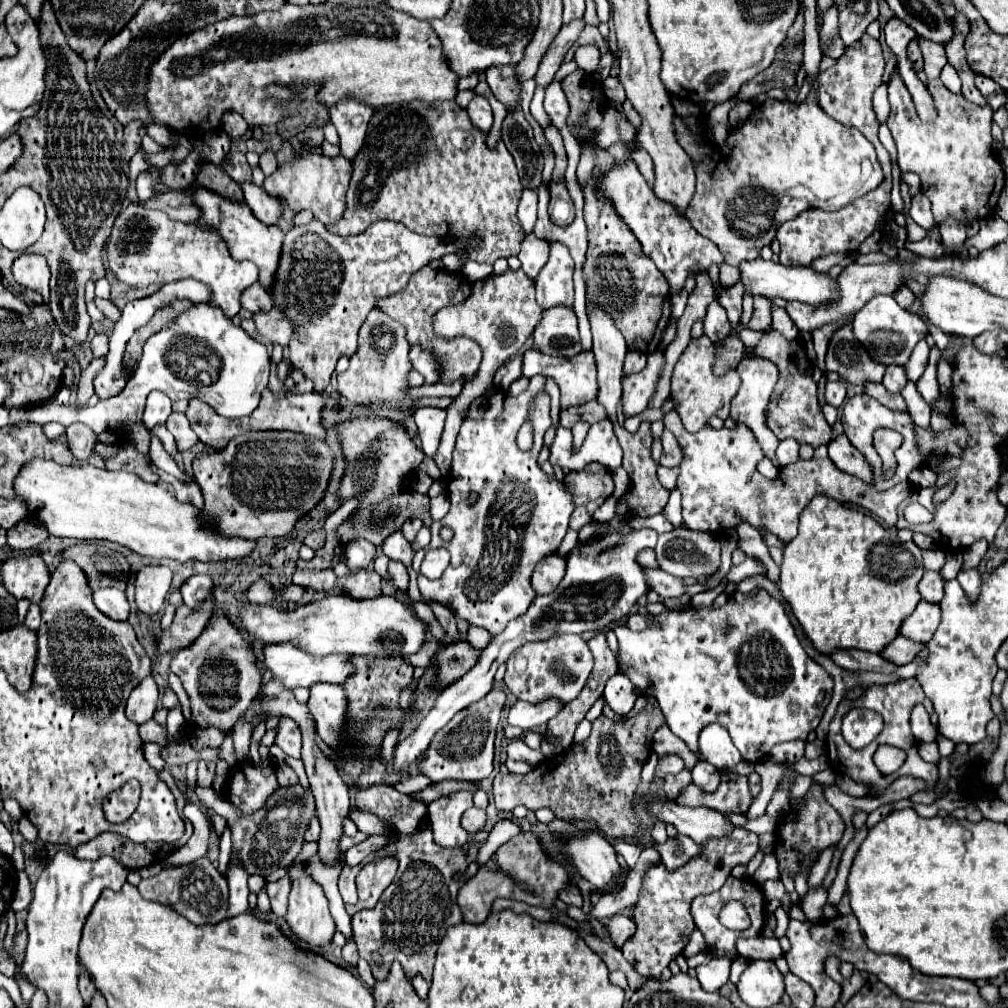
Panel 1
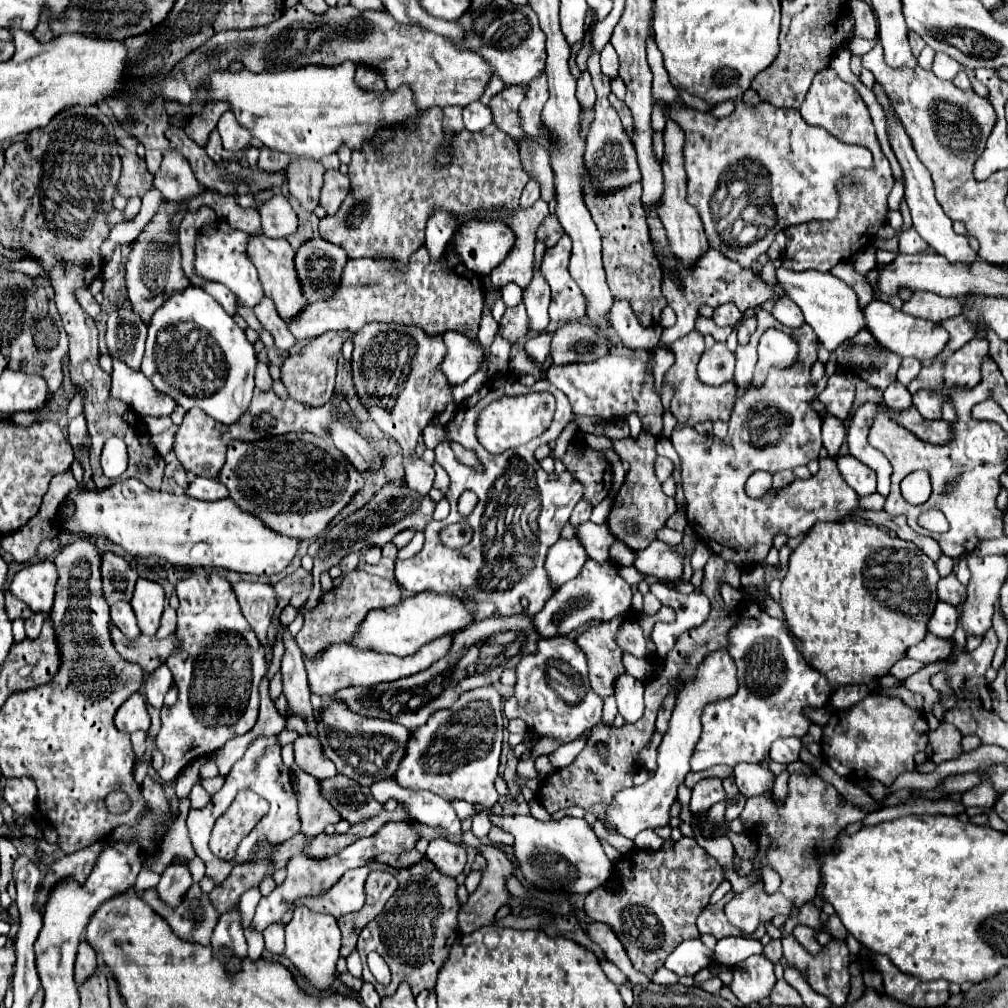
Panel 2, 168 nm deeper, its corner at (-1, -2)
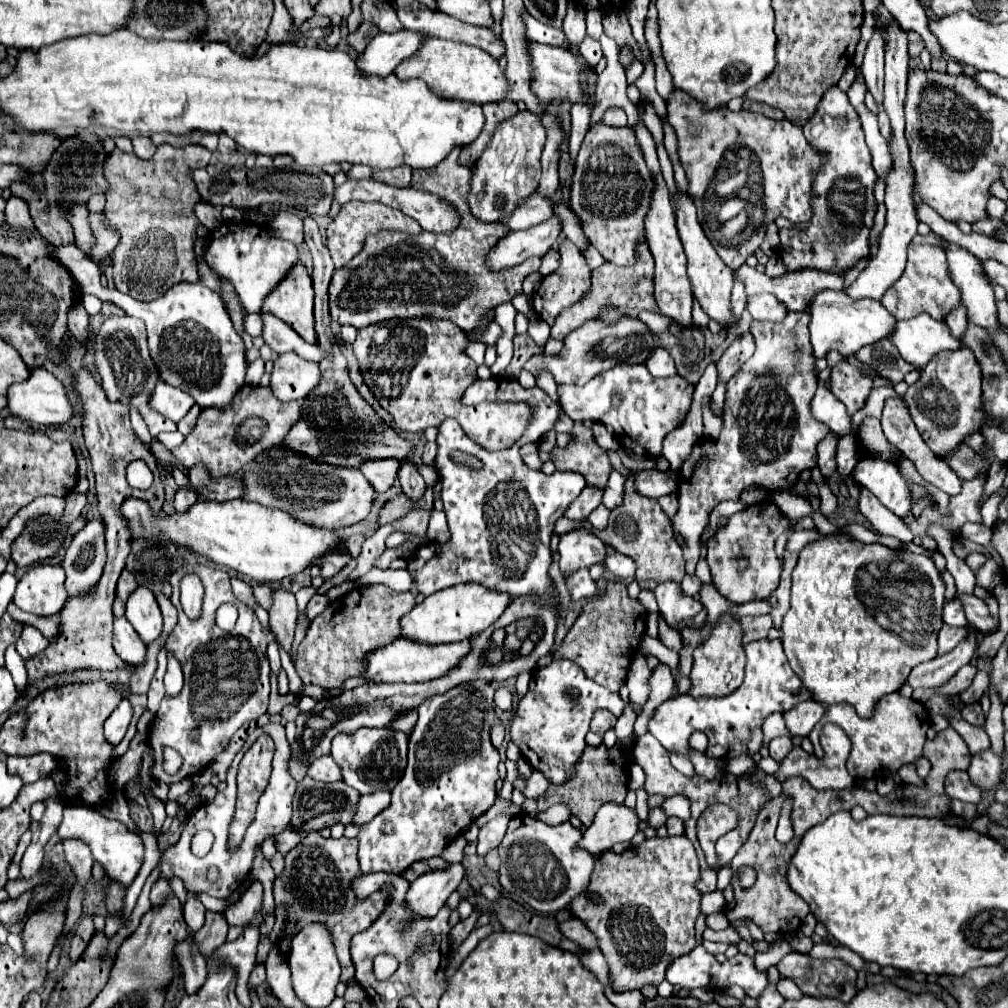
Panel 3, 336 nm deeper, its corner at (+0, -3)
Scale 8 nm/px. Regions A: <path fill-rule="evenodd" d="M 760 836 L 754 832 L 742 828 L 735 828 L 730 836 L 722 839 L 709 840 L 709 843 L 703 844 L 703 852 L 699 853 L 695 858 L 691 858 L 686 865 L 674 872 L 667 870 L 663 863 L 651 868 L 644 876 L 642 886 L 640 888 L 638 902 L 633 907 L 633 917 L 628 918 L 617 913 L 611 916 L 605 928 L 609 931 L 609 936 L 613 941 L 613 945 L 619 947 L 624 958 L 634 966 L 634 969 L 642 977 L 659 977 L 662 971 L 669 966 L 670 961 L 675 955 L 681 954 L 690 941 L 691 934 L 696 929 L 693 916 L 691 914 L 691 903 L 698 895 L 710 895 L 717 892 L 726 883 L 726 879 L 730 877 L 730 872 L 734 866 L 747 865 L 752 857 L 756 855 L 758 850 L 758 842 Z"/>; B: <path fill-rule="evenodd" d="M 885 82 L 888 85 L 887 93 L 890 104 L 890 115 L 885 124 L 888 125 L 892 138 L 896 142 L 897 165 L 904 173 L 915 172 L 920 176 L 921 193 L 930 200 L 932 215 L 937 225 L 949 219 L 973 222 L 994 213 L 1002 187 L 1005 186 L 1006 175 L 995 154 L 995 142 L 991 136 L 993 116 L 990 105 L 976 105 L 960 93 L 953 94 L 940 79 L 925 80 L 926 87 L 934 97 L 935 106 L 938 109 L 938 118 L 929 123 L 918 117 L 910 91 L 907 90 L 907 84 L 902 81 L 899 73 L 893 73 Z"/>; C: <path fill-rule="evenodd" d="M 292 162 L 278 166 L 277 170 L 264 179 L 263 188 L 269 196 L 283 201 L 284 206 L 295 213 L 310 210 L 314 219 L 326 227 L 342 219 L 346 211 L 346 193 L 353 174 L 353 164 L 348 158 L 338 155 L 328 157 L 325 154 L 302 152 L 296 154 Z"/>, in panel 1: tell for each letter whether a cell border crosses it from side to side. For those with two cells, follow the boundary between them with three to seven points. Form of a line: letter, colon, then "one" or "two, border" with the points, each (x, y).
A: two, border (633, 920), (634, 932), (620, 948)
B: one
C: one

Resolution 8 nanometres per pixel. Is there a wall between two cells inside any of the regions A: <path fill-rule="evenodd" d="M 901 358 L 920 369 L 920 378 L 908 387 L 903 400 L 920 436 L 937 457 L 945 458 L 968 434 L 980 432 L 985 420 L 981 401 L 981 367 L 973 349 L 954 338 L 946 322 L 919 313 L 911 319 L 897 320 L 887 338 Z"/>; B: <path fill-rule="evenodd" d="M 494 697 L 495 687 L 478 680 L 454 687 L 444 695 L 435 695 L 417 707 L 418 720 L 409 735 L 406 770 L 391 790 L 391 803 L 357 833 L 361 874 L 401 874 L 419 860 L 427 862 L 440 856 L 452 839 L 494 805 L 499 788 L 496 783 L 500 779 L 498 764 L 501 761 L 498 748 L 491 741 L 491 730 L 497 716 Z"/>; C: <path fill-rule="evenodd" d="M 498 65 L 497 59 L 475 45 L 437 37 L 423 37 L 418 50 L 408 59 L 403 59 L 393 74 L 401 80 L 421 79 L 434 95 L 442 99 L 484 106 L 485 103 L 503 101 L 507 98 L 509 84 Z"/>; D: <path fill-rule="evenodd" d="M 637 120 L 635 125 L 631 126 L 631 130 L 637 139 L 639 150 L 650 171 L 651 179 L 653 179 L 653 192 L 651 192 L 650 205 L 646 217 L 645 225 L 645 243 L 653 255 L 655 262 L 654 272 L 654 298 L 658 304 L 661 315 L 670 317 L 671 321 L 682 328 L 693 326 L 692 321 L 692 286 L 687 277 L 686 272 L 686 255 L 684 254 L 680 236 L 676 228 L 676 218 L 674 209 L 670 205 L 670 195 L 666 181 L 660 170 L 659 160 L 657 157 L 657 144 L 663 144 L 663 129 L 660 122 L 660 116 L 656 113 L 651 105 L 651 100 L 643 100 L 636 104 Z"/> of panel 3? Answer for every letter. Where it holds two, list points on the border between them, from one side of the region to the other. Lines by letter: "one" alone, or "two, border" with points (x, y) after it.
A: two, border (963, 346), (955, 350), (941, 350), (920, 370)
B: one
C: one
D: two, border (646, 101), (642, 119), (656, 144)

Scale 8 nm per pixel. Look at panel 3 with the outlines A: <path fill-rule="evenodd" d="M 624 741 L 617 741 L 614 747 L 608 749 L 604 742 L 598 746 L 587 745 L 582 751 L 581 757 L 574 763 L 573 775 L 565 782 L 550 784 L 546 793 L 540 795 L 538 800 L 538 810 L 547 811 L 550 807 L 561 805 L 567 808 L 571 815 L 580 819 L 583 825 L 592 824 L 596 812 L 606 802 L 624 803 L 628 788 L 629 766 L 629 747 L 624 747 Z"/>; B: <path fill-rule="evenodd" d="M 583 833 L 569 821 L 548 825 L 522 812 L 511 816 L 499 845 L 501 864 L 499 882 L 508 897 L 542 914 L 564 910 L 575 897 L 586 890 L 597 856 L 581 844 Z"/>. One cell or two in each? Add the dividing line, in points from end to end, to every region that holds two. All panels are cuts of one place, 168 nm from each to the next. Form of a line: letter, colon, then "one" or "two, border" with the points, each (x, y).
A: one
B: one

